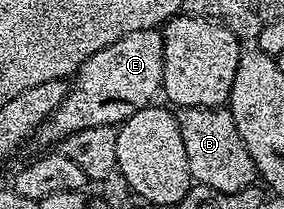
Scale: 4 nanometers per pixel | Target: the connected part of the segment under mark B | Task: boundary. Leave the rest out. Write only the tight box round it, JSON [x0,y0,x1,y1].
[178,105,257,193]

